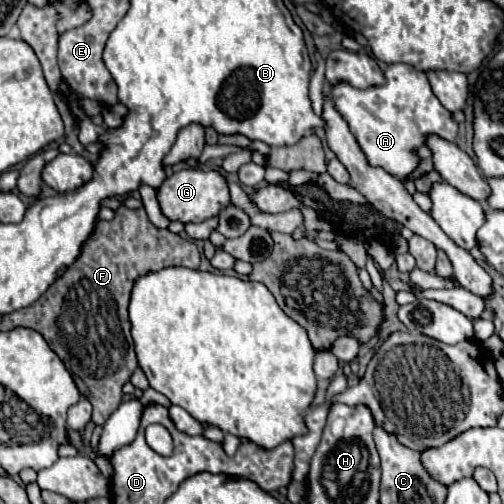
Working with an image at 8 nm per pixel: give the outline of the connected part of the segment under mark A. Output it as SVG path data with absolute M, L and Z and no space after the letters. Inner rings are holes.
M390 64L384 86L360 90L348 82L336 82L332 86L332 100L366 152L370 164L386 168L386 172L402 180L416 168L418 156L412 150L422 146L428 134L436 132L442 138L454 138L458 130L452 114L434 100L430 84L426 84L426 74L408 64Z

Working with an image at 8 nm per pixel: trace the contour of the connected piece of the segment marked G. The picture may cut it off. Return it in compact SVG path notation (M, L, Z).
M188 168L188 170L180 170L174 172L170 178L164 180L162 188L156 192L158 194L158 202L162 208L162 214L168 220L180 220L180 222L202 222L206 218L216 216L222 208L226 208L230 202L230 190L228 190L228 182L226 178L216 172L216 170L196 170L196 168Z

